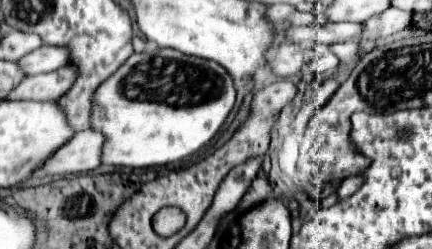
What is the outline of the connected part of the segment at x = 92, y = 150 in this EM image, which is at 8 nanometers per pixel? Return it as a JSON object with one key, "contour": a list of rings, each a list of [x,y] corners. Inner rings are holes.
{"contour":[[[96,129],[80,131],[70,145],[62,147],[58,155],[52,157],[50,165],[42,167],[42,173],[64,175],[64,173],[88,173],[102,165],[102,147],[106,137]]]}

